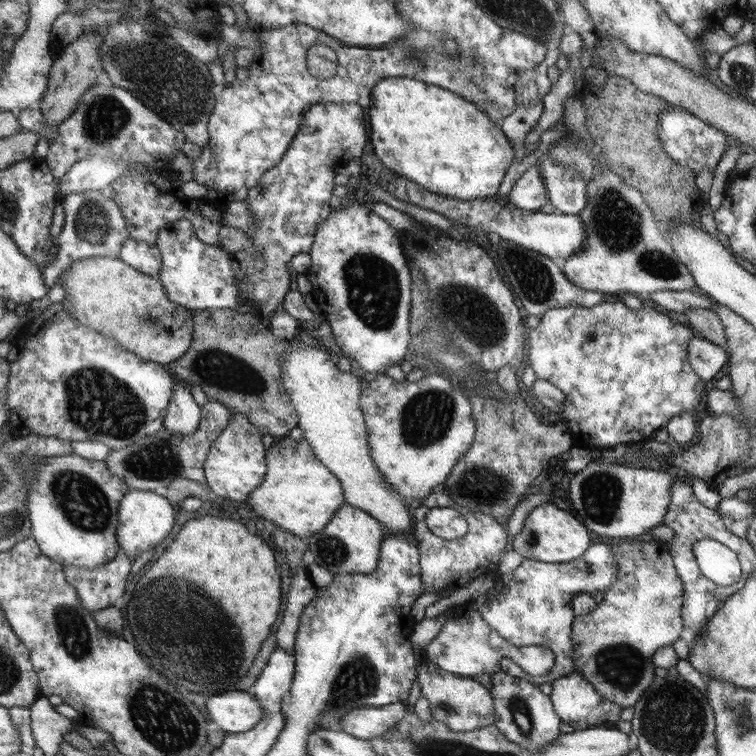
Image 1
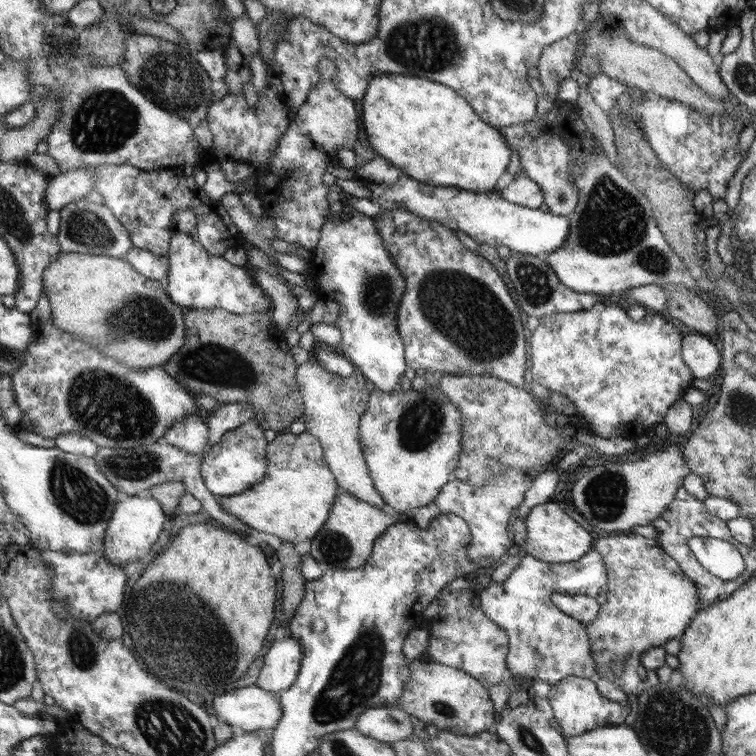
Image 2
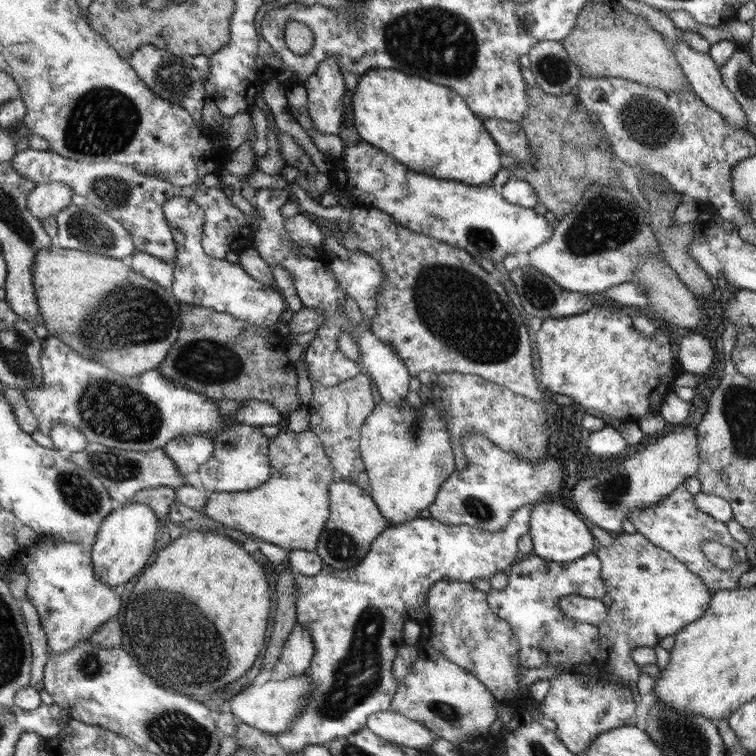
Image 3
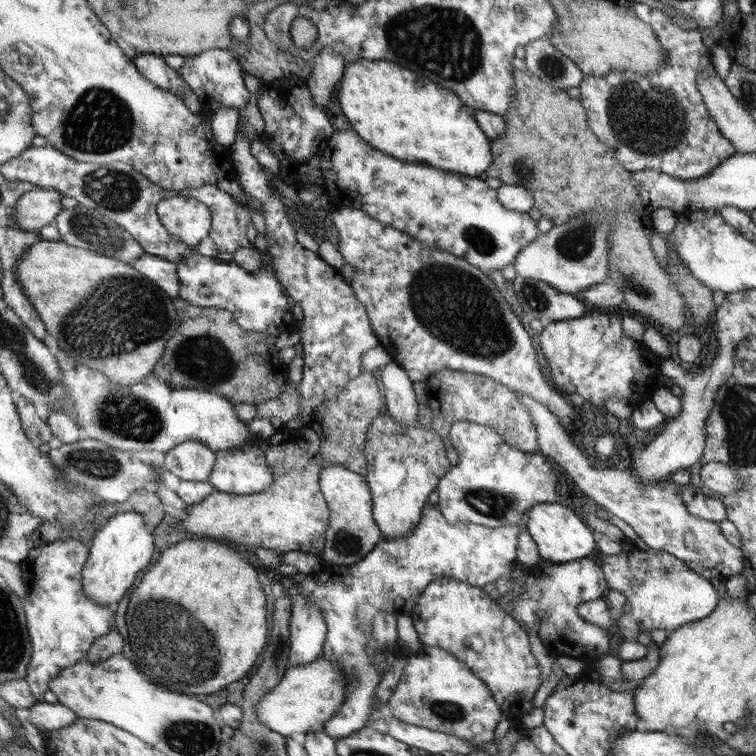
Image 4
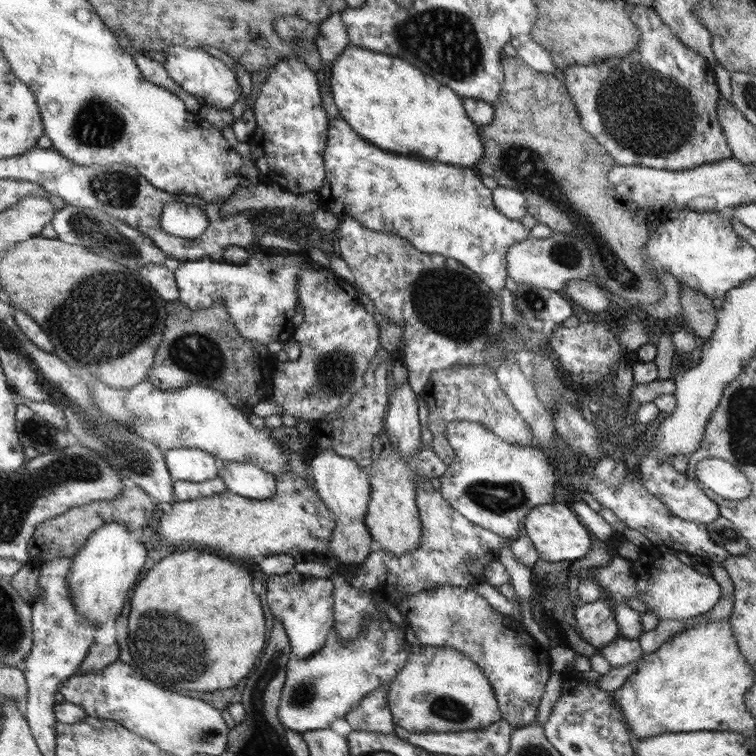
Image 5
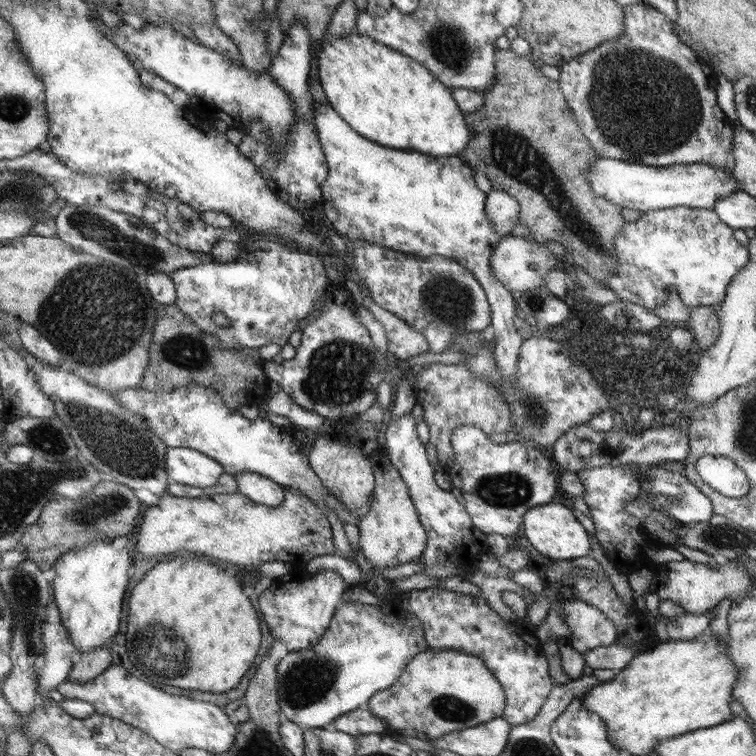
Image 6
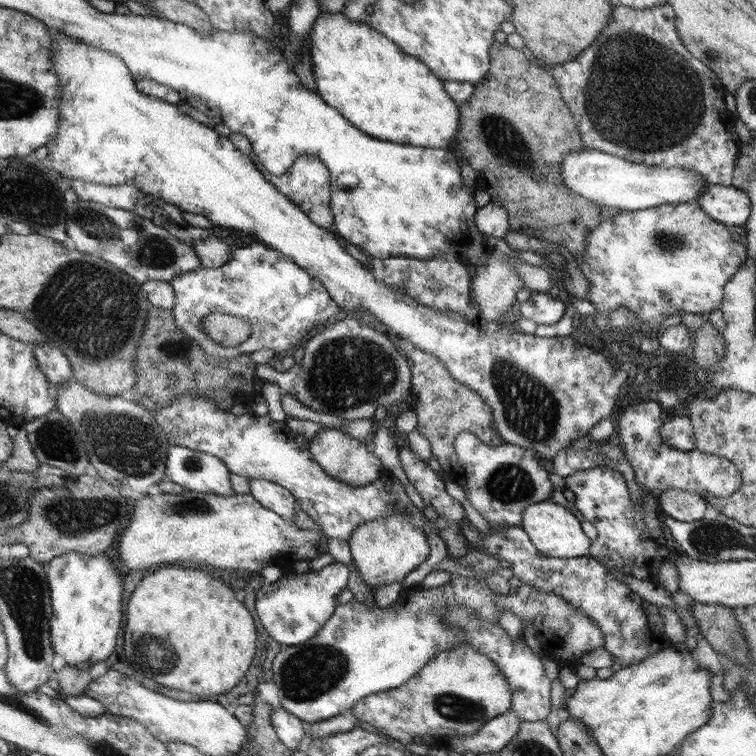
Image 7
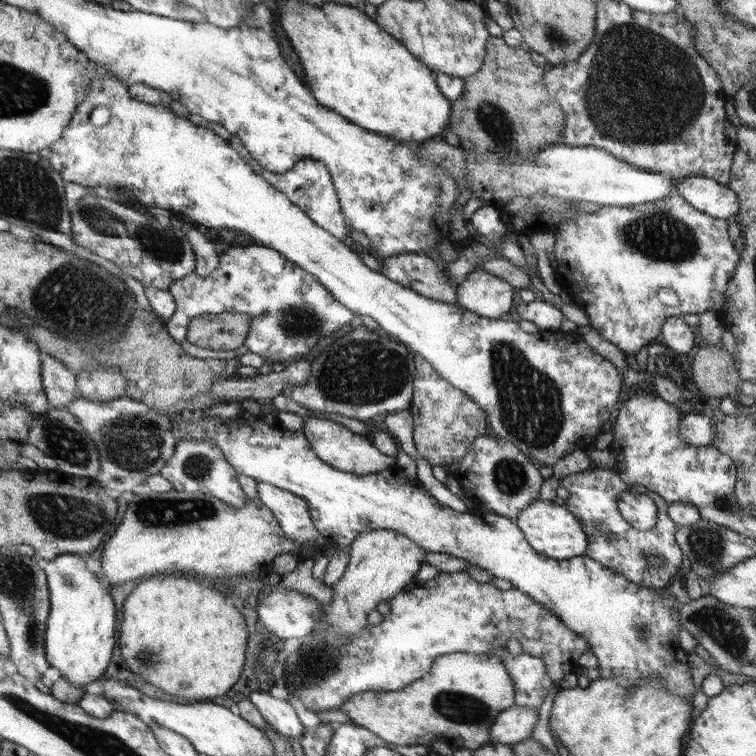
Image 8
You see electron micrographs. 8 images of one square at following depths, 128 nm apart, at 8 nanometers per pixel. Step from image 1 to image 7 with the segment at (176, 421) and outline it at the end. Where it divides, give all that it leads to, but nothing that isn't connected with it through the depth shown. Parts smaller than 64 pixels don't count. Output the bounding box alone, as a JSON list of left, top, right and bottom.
[166,445,236,496]

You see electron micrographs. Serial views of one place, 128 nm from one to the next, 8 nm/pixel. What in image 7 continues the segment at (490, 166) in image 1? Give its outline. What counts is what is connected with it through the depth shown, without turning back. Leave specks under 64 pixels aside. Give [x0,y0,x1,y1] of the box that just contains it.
[308,13,459,148]

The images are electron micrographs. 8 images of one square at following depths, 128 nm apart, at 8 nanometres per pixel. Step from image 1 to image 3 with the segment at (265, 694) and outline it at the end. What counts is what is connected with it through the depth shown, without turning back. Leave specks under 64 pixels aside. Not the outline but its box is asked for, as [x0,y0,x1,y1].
[272,622,314,682]

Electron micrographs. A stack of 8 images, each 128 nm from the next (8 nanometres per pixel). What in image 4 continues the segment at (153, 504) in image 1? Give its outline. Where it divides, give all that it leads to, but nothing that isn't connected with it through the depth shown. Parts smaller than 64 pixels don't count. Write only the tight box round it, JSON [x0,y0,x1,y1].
[82,512,154,604]

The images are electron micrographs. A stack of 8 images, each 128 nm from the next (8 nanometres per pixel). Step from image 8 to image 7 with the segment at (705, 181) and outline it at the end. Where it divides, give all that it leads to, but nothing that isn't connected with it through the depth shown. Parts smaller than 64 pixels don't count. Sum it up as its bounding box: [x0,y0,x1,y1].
[698,185,751,227]

